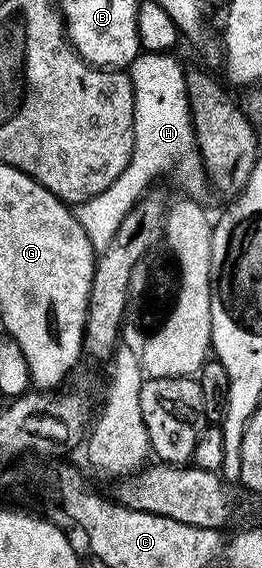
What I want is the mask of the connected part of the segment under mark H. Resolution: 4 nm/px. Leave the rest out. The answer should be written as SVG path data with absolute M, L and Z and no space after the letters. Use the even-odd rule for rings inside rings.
M142 53L131 64L131 78L133 81L133 159L119 173L119 177L103 193L91 197L86 203L78 203L75 214L79 225L83 225L83 233L91 241L94 252L99 253L111 245L123 217L131 213L131 209L146 198L145 190L156 181L160 175L169 175L181 187L186 187L186 192L197 193L201 182L206 182L207 176L203 170L202 158L198 152L197 142L194 139L192 117L189 114L188 93L185 92L185 83L182 65L173 60L169 53Z

